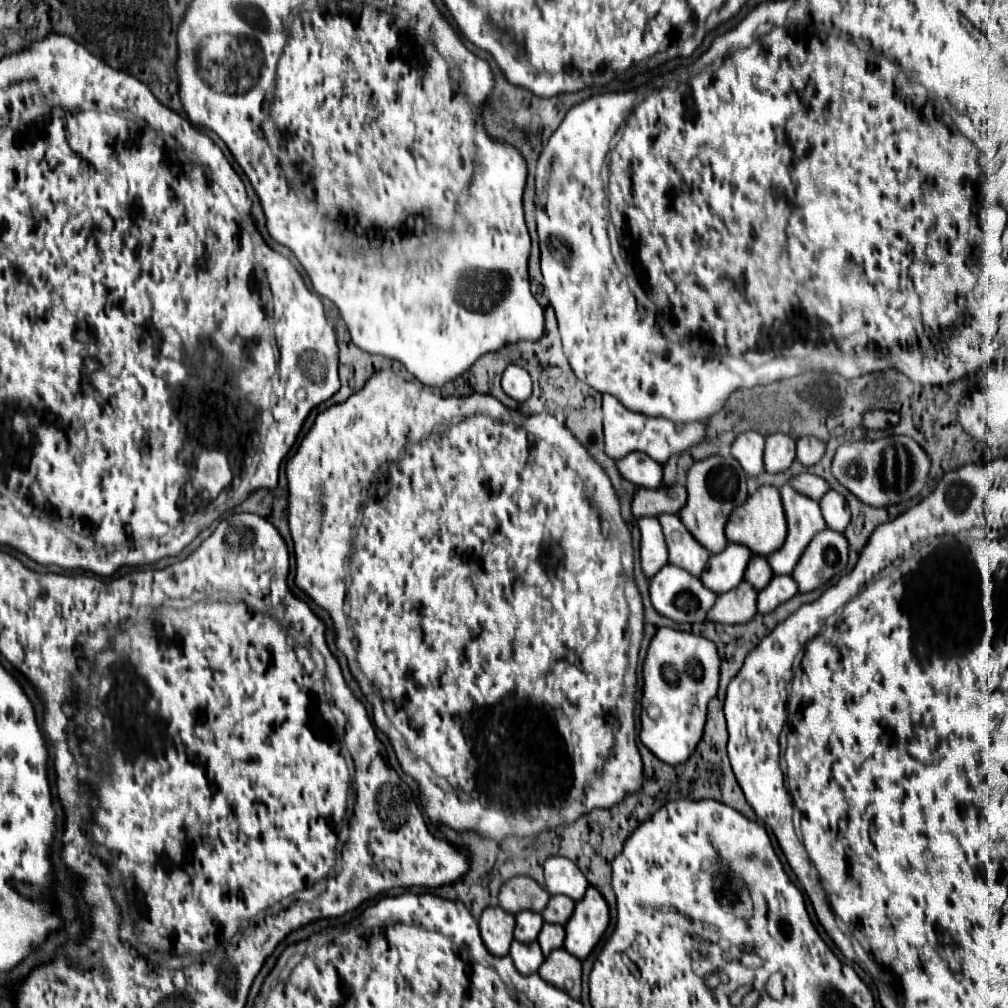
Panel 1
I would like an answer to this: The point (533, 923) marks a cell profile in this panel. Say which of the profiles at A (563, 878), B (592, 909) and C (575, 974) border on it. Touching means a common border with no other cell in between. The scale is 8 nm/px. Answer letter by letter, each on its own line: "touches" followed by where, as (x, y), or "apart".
A: apart
B: apart
C: apart

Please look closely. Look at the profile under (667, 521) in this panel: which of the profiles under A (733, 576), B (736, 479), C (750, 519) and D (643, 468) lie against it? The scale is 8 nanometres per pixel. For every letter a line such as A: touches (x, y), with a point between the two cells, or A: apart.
A: touches (706, 565)
B: touches (693, 535)
C: apart
D: apart

